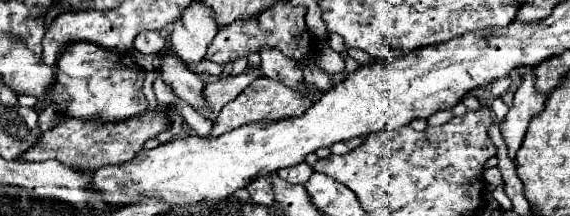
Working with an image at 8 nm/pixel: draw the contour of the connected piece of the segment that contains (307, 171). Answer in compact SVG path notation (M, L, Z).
M305 161L301 165L293 165L293 167L285 167L285 169L277 171L277 175L283 181L287 181L287 183L301 183L301 185L307 183L307 179L311 177L311 173L313 173L313 169Z

